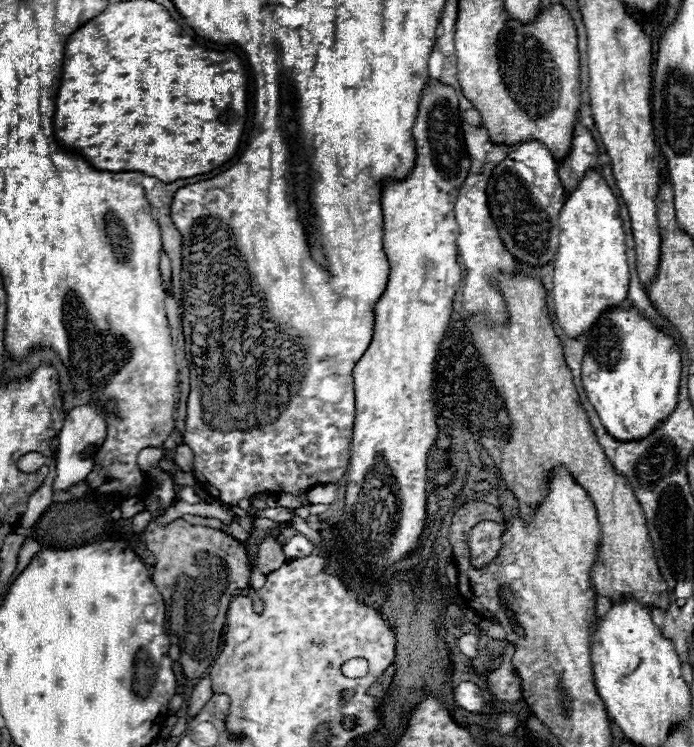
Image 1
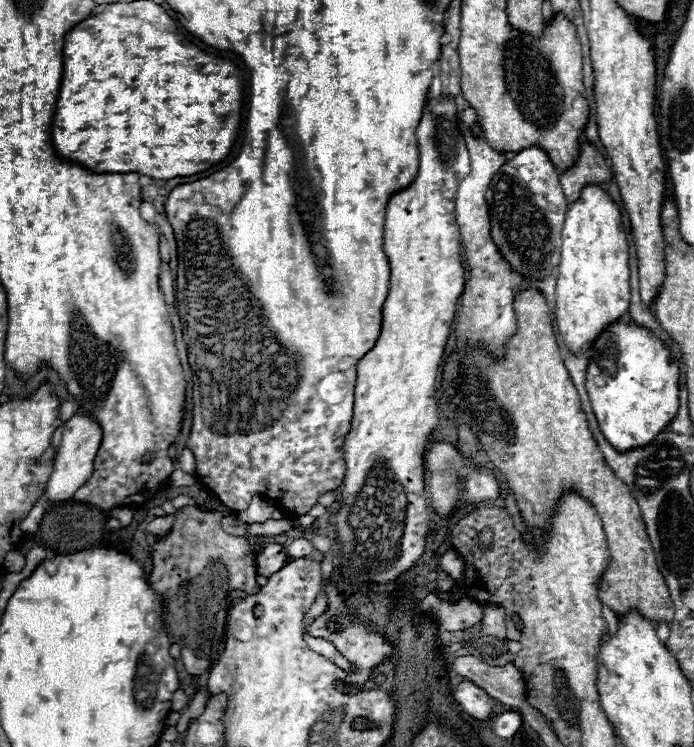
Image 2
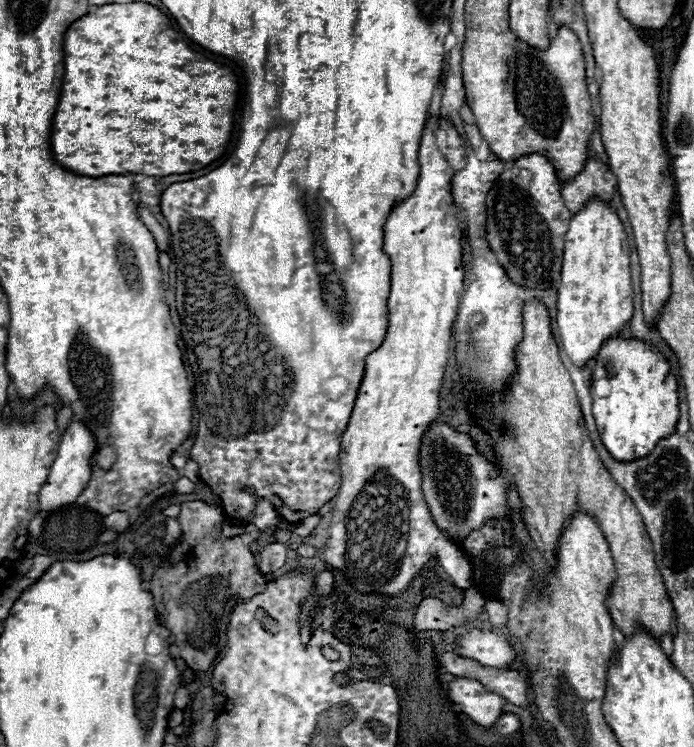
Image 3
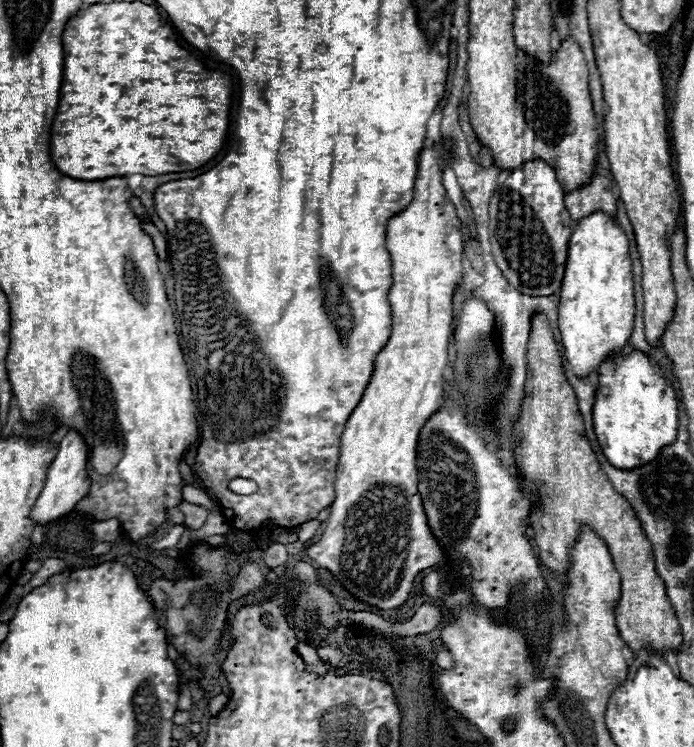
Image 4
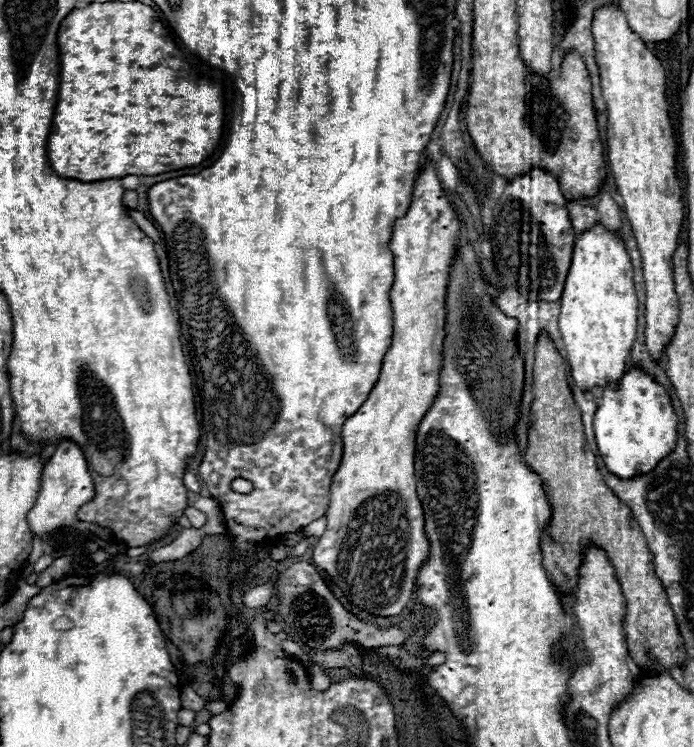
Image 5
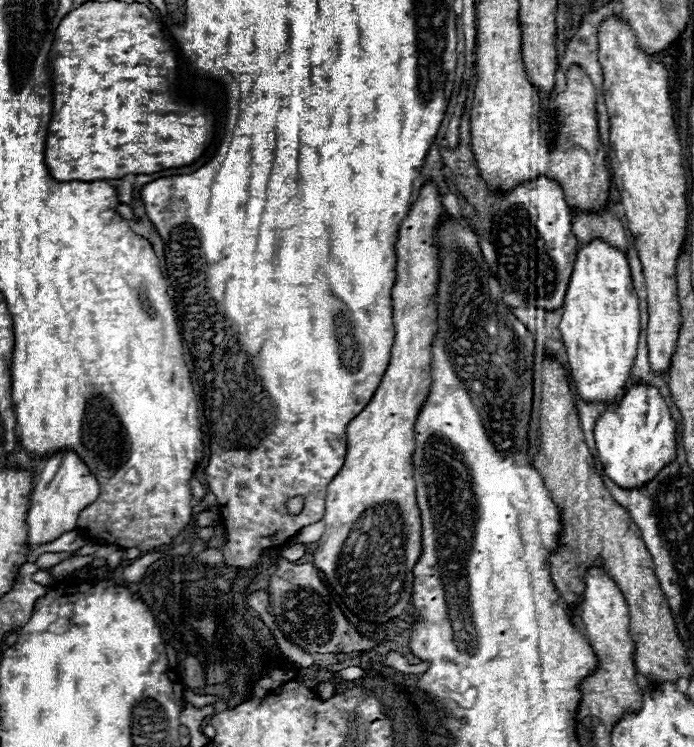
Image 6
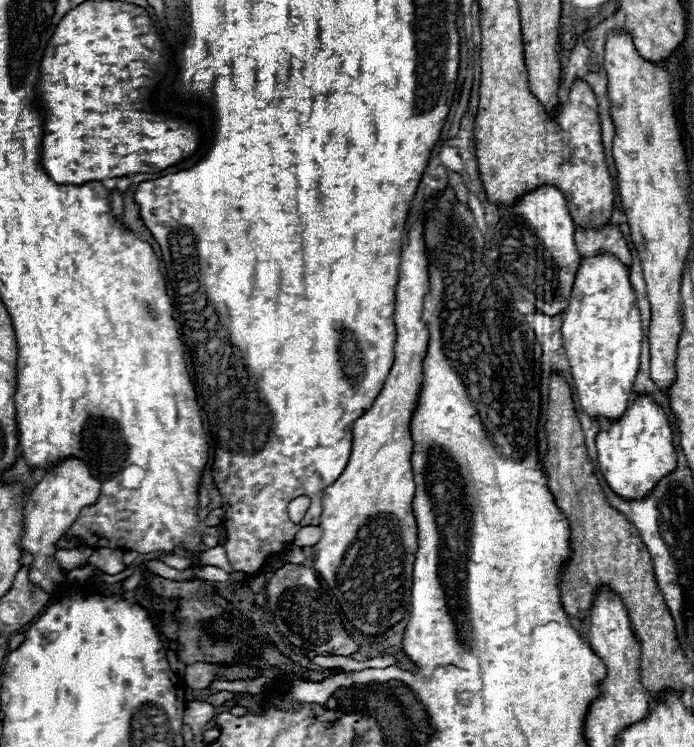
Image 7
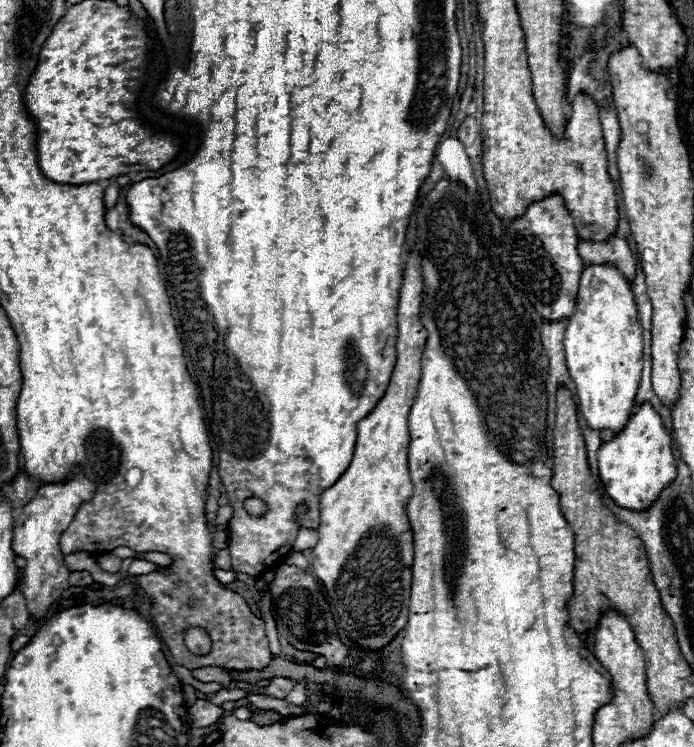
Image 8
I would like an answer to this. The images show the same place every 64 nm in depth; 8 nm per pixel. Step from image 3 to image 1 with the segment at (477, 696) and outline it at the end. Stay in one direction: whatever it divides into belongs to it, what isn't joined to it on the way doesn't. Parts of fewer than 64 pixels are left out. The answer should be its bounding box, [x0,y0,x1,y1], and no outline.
[454,682,486,712]

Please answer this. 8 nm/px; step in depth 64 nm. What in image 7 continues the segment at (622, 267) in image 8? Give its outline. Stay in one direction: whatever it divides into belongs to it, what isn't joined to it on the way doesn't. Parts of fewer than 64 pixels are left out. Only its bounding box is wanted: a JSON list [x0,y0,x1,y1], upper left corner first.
[574,224,632,270]

